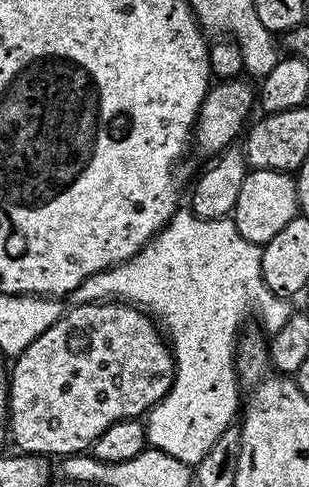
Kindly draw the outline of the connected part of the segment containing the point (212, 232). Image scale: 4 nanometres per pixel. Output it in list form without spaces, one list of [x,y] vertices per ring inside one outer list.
[[[180,208],[128,262],[94,273],[67,296],[70,305],[112,298],[138,306],[144,314],[154,317],[169,339],[171,353],[175,355],[175,379],[167,395],[145,415],[147,440],[154,449],[169,452],[169,456],[177,456],[177,460],[194,464],[202,460],[209,448],[213,448],[217,436],[232,425],[234,418],[231,417],[234,414],[236,417],[241,406],[241,383],[235,373],[235,348],[247,313],[255,306],[263,321],[262,329],[274,332],[285,324],[285,320],[289,320],[293,312],[292,303],[277,296],[263,282],[262,255],[263,247],[245,240],[230,217],[203,219],[190,208]]]

